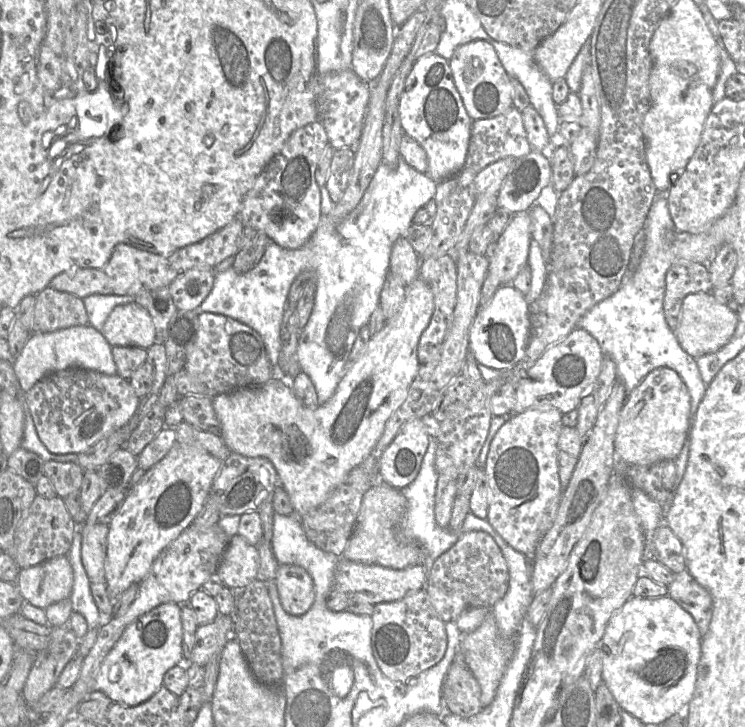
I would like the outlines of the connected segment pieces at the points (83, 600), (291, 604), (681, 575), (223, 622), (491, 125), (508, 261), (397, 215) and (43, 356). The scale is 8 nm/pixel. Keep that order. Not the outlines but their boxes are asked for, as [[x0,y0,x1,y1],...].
[[66,528,100,628],[274,564,315,616],[668,569,712,639],[189,615,233,667],[465,107,532,172],[488,211,531,285],[194,159,437,405],[13,325,117,392]]

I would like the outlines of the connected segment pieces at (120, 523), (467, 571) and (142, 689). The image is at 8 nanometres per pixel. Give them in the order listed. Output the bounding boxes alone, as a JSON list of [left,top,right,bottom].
[[104,442,222,600],[425,531,509,622],[90,603,183,706]]

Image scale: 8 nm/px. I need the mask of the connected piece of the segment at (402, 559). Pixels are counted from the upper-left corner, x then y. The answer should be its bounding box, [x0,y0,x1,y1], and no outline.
[341,482,427,569]

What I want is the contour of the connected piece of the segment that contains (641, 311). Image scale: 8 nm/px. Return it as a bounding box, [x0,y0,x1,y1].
[577,193,707,487]

